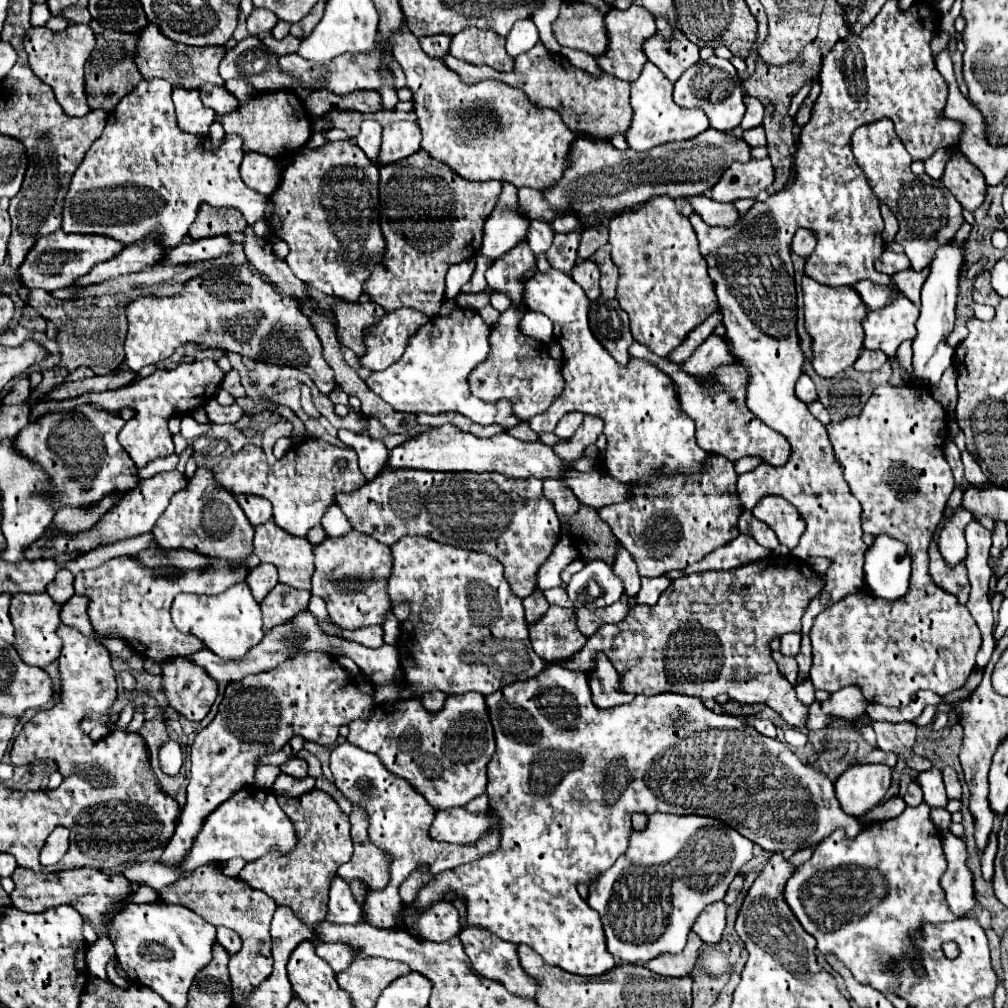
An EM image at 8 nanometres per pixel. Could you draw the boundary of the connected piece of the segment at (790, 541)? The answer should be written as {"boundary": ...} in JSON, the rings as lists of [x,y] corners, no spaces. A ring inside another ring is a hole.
{"boundary":[[[764,496],[752,510],[752,514],[766,522],[778,536],[778,540],[788,546],[794,548],[806,528],[804,520],[800,518],[798,510],[794,506],[790,506],[790,502],[786,502],[782,496]]]}

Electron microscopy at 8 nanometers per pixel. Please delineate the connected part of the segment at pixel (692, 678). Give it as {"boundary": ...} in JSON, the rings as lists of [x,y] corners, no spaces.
{"boundary":[[[772,554],[764,560],[724,570],[724,572],[698,572],[688,574],[670,584],[670,590],[662,594],[662,598],[654,606],[634,606],[630,608],[628,616],[618,624],[606,624],[598,634],[592,634],[586,642],[586,650],[578,654],[578,658],[570,658],[570,662],[562,662],[562,666],[570,670],[584,670],[590,672],[594,668],[594,654],[602,650],[614,668],[620,672],[622,690],[632,694],[662,694],[662,692],[676,692],[696,698],[716,698],[718,694],[728,694],[732,700],[742,704],[756,704],[764,702],[766,706],[774,708],[788,724],[792,726],[806,726],[808,706],[804,706],[794,692],[794,686],[784,678],[778,670],[770,642],[774,638],[782,638],[788,632],[800,632],[802,624],[802,610],[806,602],[814,598],[822,590],[822,578],[816,574],[808,562],[788,556]]]}

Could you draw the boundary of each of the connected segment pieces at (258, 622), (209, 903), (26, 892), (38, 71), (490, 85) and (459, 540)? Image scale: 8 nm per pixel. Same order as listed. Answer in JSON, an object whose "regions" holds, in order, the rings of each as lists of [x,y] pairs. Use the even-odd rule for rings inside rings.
{"regions":[[[[240,582],[238,586],[232,586],[218,596],[178,594],[172,606],[172,620],[180,632],[198,636],[214,654],[228,660],[242,658],[264,636],[260,606],[254,600],[246,582]]],[[[202,866],[202,870],[194,870],[188,878],[178,878],[174,884],[158,890],[160,900],[170,904],[182,904],[200,914],[206,922],[214,926],[228,926],[236,930],[242,938],[242,950],[230,957],[228,964],[234,1000],[240,1000],[242,994],[250,992],[272,972],[272,954],[270,954],[270,920],[276,910],[276,904],[270,896],[260,894],[246,886],[238,878],[226,878],[222,874],[222,866]]],[[[16,868],[12,874],[14,892],[10,894],[12,906],[24,912],[42,912],[54,908],[58,904],[74,906],[82,916],[90,918],[90,924],[96,928],[100,926],[100,916],[112,908],[116,902],[128,898],[134,890],[130,890],[130,882],[122,874],[90,870],[90,868],[76,868],[76,870],[62,870],[62,872],[32,872],[26,868]],[[98,872],[98,874],[96,874]]],[[[68,26],[62,32],[50,32],[48,28],[32,28],[24,38],[24,50],[28,54],[30,68],[42,82],[46,82],[54,90],[58,104],[68,116],[84,116],[90,110],[86,104],[84,90],[84,64],[90,58],[94,46],[96,38],[90,26]]],[[[412,32],[394,34],[394,38],[398,38],[398,42],[394,42],[394,58],[406,76],[406,86],[414,94],[412,102],[422,130],[422,150],[426,150],[432,158],[446,162],[456,174],[462,174],[462,178],[470,180],[508,180],[514,186],[530,186],[538,190],[558,182],[558,176],[562,176],[566,168],[570,144],[574,140],[574,134],[566,130],[558,112],[530,106],[526,94],[498,80],[466,84],[446,66],[442,58],[430,58],[420,48],[420,42]]],[[[386,470],[350,494],[338,494],[336,504],[352,522],[354,530],[370,534],[378,542],[390,546],[402,536],[428,536],[442,544],[484,552],[494,556],[504,566],[504,578],[518,598],[526,598],[536,588],[538,570],[550,558],[560,540],[560,522],[554,504],[542,494],[542,480],[538,478],[506,478],[504,474],[474,474],[474,472],[424,472],[424,470]]]]}

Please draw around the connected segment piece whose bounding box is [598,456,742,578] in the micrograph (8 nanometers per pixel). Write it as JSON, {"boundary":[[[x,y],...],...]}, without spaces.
{"boundary":[[[710,456],[700,476],[636,482],[630,502],[600,508],[598,514],[612,528],[618,542],[630,550],[638,562],[640,576],[662,576],[670,570],[684,570],[740,534],[738,516],[742,514],[742,504],[736,492],[736,478],[734,462]]]}

